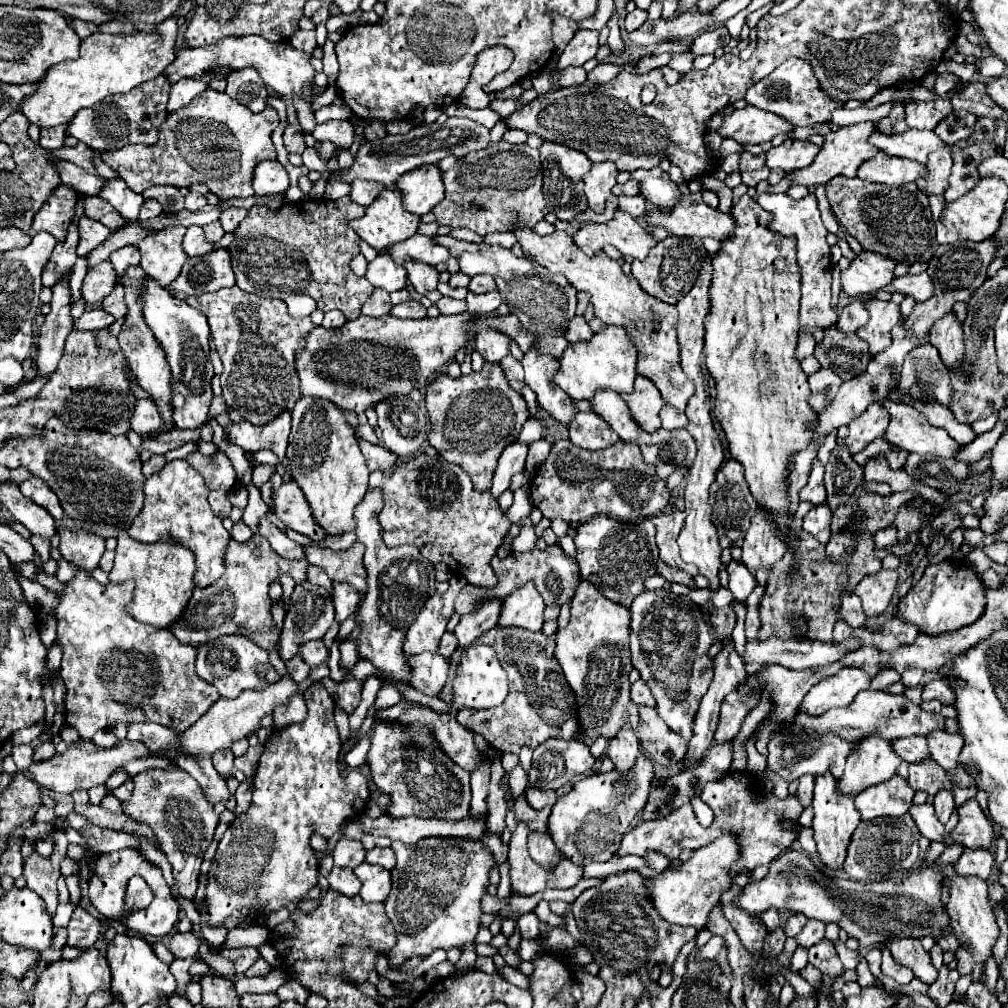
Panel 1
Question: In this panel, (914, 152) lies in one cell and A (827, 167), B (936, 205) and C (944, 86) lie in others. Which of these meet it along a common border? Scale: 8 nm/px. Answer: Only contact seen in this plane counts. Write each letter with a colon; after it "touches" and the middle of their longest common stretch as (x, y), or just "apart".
A: touches (872, 144)
B: apart
C: apart

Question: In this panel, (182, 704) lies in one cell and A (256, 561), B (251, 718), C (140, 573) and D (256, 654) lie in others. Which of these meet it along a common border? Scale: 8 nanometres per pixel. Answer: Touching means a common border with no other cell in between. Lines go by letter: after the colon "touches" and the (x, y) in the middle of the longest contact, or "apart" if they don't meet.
A: touches (180, 640)
B: touches (199, 717)
C: touches (130, 601)
D: touches (202, 678)

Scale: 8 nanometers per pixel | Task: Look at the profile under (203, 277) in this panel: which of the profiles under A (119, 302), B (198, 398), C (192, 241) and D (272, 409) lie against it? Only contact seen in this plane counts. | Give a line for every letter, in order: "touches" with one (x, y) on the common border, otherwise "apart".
A: apart
B: touches (174, 294)
C: touches (208, 252)
D: touches (209, 293)

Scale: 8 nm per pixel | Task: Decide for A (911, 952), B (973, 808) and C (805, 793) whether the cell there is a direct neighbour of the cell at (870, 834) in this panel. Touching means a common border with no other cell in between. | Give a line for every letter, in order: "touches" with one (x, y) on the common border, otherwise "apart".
A: apart
B: apart
C: apart

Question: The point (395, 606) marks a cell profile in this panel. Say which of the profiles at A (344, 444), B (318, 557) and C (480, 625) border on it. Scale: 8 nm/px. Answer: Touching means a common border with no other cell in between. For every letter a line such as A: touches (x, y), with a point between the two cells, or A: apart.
A: touches (356, 506)
B: touches (363, 566)
C: apart

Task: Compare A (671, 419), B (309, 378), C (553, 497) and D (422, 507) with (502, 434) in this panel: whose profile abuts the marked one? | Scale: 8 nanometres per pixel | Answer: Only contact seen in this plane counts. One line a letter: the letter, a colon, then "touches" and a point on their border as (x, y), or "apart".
A: apart
B: touches (431, 379)
C: apart
D: touches (465, 472)

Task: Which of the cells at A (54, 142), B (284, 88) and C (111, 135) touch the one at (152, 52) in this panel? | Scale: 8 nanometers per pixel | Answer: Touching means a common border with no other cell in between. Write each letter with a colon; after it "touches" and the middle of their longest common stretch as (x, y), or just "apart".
A: touches (54, 126)
B: touches (172, 60)
C: touches (111, 94)

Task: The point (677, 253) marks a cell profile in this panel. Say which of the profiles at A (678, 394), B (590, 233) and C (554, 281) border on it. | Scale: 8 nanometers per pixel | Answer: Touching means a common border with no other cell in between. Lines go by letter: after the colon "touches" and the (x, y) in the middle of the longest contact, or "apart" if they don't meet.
A: touches (647, 291)
B: touches (647, 253)
C: apart

